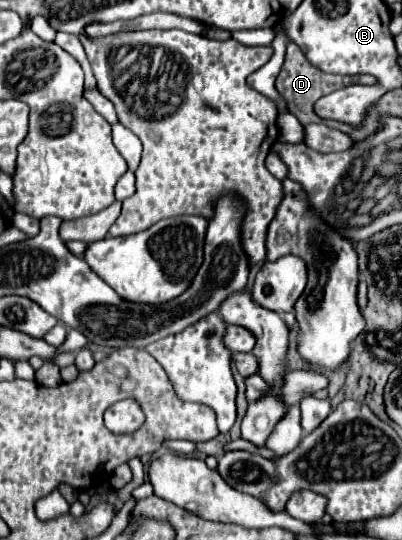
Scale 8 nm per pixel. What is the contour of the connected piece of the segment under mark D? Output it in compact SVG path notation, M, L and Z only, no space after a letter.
M288 41L284 65L282 65L282 69L280 69L280 75L276 77L276 91L284 97L284 101L286 101L286 105L288 105L288 111L290 111L292 115L296 115L302 125L318 123L318 121L320 121L320 117L314 113L314 103L316 103L320 97L324 97L324 95L328 95L328 93L340 89L340 87L346 87L346 85L350 85L350 83L356 83L356 75L354 75L354 77L326 75L326 73L322 73L320 69L316 69L312 63L308 63L308 59L304 57L302 49L300 49L294 41Z

